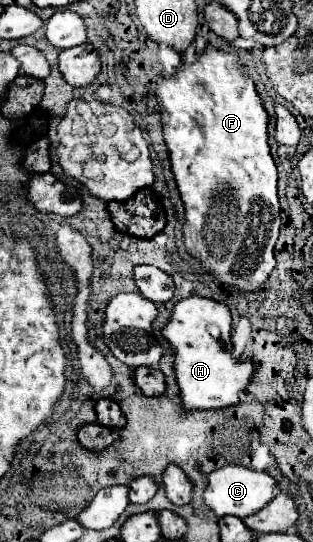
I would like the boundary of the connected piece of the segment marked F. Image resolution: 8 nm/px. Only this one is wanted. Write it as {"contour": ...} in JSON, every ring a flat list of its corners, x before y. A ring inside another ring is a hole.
{"contour":[[205,50,195,64,185,64,173,78,159,78,157,102,163,122,163,140,169,150,171,172,185,206,183,244,221,284,253,292,263,286,275,268,275,242,281,216,277,200,277,168,267,144,269,116,253,80,239,64,237,54]]}

